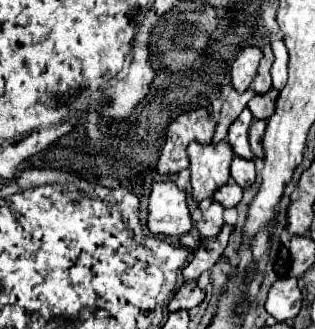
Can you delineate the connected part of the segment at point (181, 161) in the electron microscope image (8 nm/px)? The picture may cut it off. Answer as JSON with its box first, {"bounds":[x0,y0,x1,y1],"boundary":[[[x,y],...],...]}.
{"bounds":[158,108,214,174],"boundary":[[[206,108],[190,110],[178,116],[166,130],[166,142],[160,152],[158,172],[160,174],[176,174],[188,168],[188,154],[186,146],[196,140],[200,144],[212,142],[214,136],[214,118],[208,114]]]}

